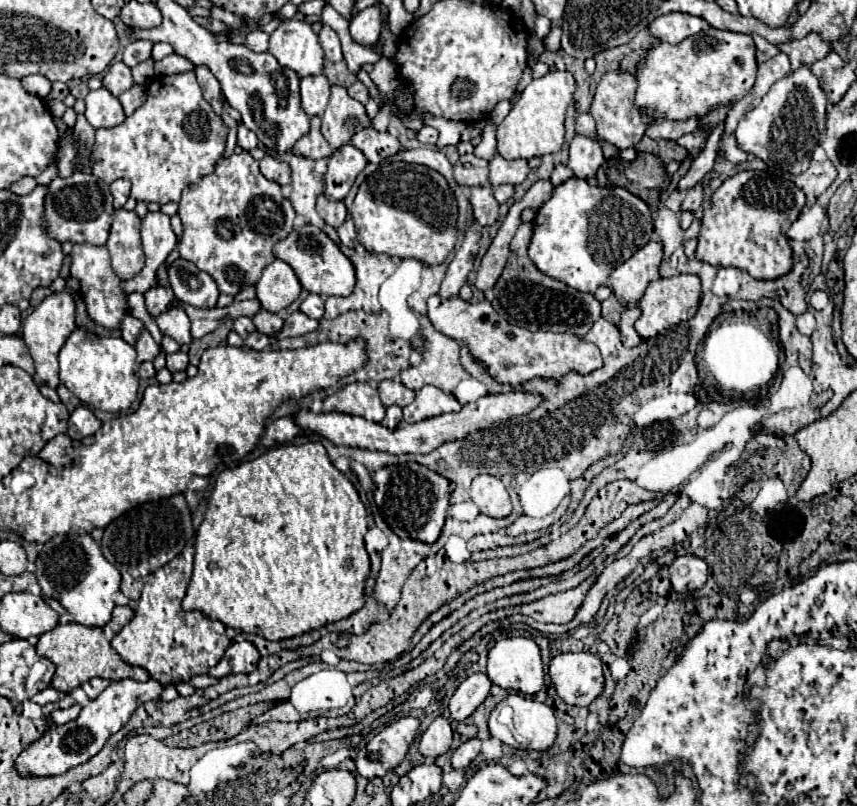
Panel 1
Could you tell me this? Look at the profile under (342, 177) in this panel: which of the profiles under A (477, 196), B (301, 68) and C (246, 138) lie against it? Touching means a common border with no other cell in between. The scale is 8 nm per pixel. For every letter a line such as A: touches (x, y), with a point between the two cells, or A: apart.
A: apart
B: apart
C: apart

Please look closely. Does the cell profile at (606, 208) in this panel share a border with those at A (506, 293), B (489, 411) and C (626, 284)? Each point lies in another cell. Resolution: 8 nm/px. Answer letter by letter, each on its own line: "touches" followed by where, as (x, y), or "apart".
A: touches (546, 273)
B: apart
C: touches (625, 261)

